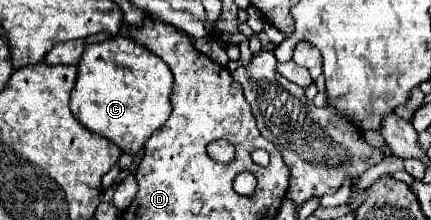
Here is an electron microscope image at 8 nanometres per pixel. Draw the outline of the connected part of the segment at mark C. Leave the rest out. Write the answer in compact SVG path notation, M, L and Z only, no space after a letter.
M117 35L85 47L71 91L71 113L89 131L111 139L121 151L135 155L169 119L171 87L173 75L163 59L133 39Z

